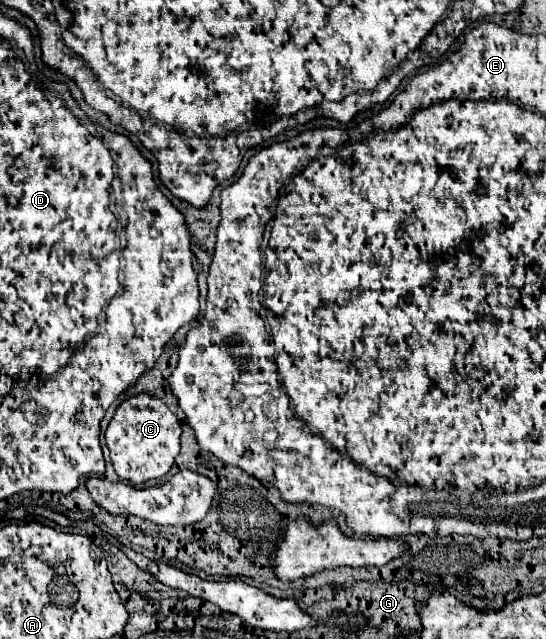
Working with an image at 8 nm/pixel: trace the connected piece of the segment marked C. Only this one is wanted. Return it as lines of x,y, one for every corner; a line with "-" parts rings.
140,393
120,403
104,437
118,477
130,483
144,483
160,479
170,471
180,453
180,435
180,423
166,403
158,397

